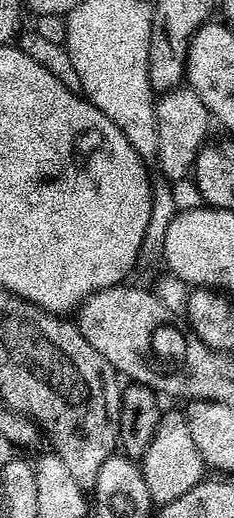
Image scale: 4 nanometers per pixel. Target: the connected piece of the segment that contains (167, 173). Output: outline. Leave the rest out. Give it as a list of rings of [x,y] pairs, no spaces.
[[[177,87],[172,90],[167,90],[155,102],[155,125],[157,127],[158,149],[156,155],[156,167],[159,167],[159,174],[166,180],[172,183],[182,180],[187,174],[191,174],[195,166],[197,151],[201,145],[207,140],[208,125],[212,123],[212,116],[208,112],[208,108],[202,103],[202,99],[191,87]]]

